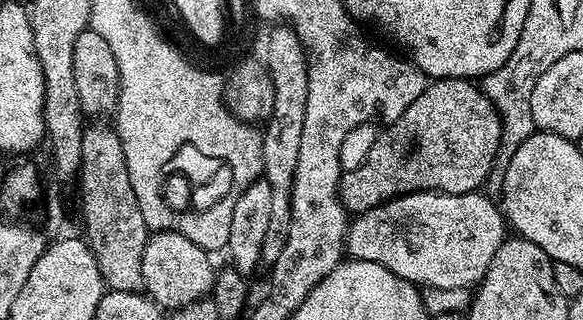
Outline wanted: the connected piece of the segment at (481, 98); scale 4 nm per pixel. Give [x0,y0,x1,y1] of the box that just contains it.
[338,78,502,216]

